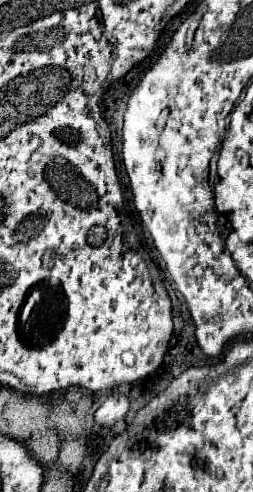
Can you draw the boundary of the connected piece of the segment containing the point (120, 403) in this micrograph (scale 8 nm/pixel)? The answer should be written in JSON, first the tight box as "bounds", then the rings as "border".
{"bounds":[95,394,129,426],"border":[[[113,394],[107,396],[107,400],[99,406],[99,410],[95,412],[95,420],[103,426],[111,426],[115,420],[123,418],[127,410],[129,410],[129,398],[123,394]]]}

